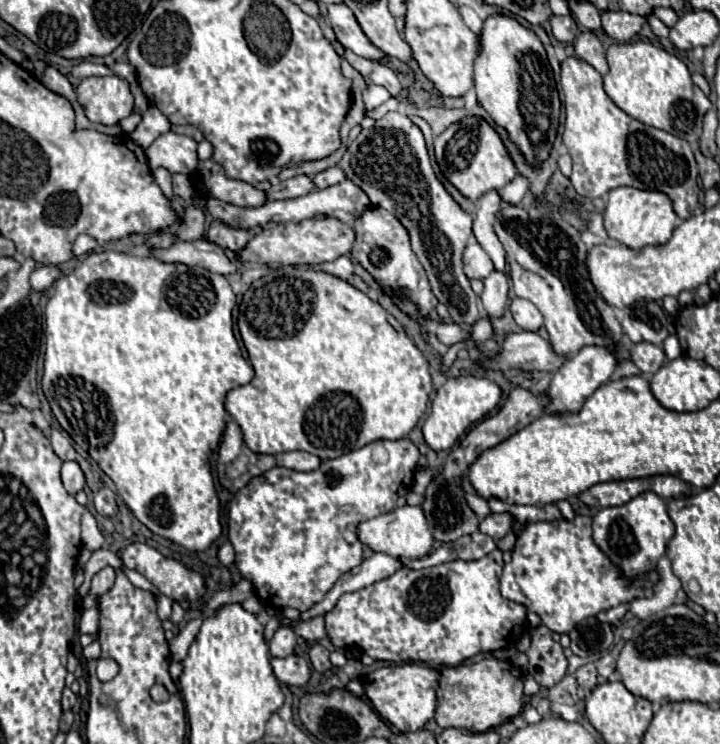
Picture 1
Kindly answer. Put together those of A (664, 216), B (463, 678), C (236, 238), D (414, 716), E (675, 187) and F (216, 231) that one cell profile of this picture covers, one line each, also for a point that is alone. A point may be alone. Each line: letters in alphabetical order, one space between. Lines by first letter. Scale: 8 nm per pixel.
A
B
C F
D
E

